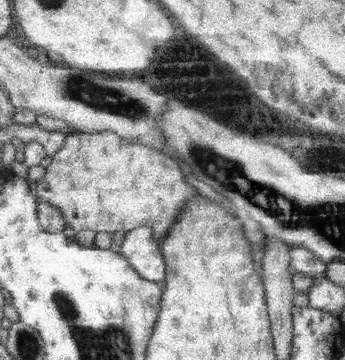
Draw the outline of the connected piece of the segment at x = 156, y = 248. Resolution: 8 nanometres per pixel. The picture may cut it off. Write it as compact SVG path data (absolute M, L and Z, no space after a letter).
M139 227L125 234L121 253L147 280L163 283L166 279L166 257L162 245L154 239L154 229Z

